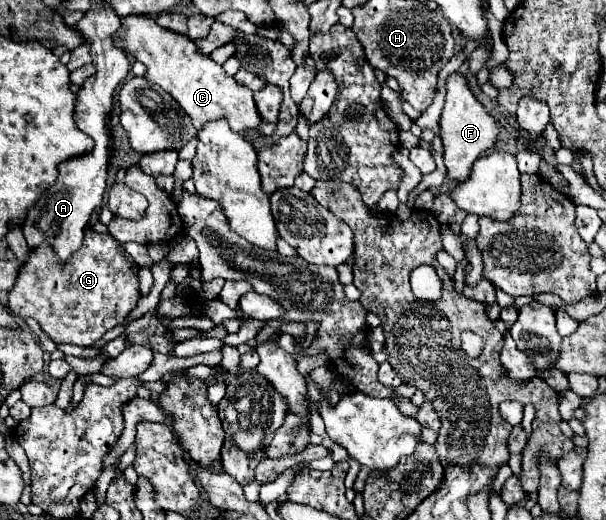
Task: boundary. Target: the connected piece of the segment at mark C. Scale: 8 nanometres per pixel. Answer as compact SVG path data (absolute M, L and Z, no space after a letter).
M127 17L123 19L123 27L117 33L117 39L117 45L125 53L147 65L147 79L163 87L181 105L181 109L191 117L195 131L203 129L207 121L227 119L231 131L247 137L247 141L253 143L263 137L259 131L263 119L259 117L251 89L229 77L221 65L209 59L209 55L201 55L189 37L167 31L149 17Z

